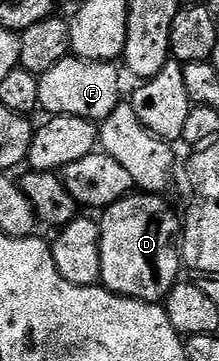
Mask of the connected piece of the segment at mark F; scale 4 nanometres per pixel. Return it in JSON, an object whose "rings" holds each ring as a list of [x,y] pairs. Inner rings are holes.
{"rings":[[[76,57],[59,61],[39,77],[39,107],[46,116],[66,115],[100,121],[108,117],[123,102],[121,75],[116,62],[100,63]]]}

